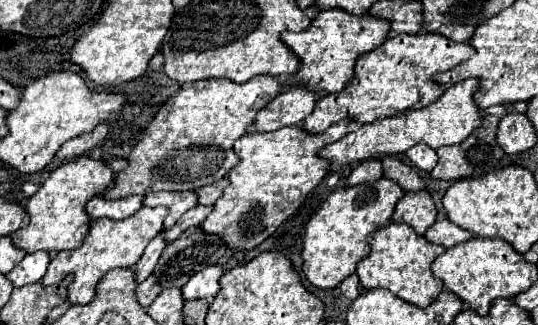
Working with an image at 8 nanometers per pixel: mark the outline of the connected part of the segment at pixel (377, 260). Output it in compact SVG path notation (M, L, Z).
M395 222L371 232L367 240L369 240L371 252L357 264L357 276L359 276L363 288L367 288L367 290L385 288L385 290L393 292L397 298L401 298L409 304L415 304L419 308L429 306L443 292L443 282L439 278L435 278L433 272L429 270L431 262L445 252L443 246L427 242L411 226L395 224Z

